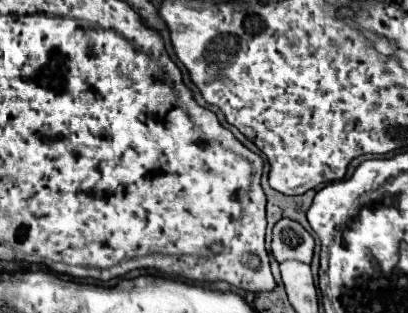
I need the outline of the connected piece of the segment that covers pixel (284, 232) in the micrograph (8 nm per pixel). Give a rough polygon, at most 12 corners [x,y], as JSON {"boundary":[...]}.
{"boundary":[[297,221],[275,223],[271,249],[279,263],[311,263],[313,237]]}

